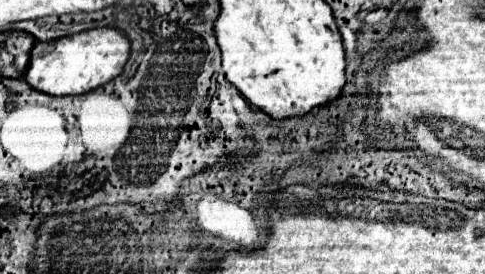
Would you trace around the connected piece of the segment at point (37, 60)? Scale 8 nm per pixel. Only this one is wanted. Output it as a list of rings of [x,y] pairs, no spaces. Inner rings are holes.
[[[98,27],[60,37],[46,43],[36,43],[30,51],[30,67],[26,81],[48,95],[82,95],[108,81],[116,79],[130,55],[130,41],[118,27]]]

